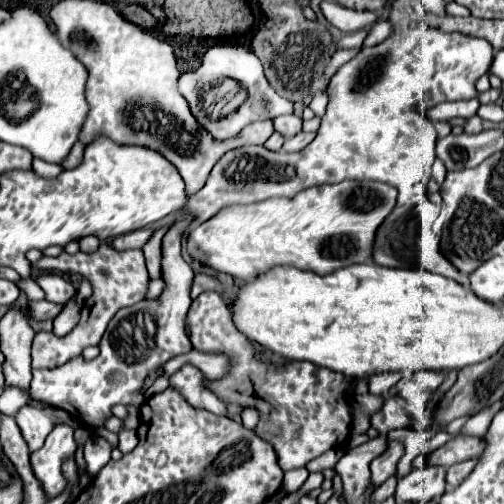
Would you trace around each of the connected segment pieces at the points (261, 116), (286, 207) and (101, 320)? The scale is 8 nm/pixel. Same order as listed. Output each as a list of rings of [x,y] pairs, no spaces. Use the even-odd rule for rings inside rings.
[[[218,44],[218,46],[212,46],[208,48],[202,58],[200,58],[200,66],[192,72],[184,72],[180,74],[178,78],[178,92],[186,98],[188,106],[190,106],[190,112],[194,114],[194,118],[198,120],[198,124],[208,130],[216,140],[226,140],[226,138],[232,138],[236,136],[244,126],[252,124],[252,122],[258,122],[258,120],[268,120],[268,118],[276,118],[276,116],[282,116],[282,114],[292,114],[294,112],[294,104],[282,96],[278,96],[274,92],[274,88],[268,84],[264,72],[262,72],[262,64],[260,60],[244,46],[240,44]],[[222,78],[234,78],[238,80],[246,90],[248,90],[248,98],[246,102],[230,116],[222,118],[222,120],[216,120],[212,122],[208,118],[208,114],[202,110],[202,104],[200,104],[200,90],[204,84],[210,84],[212,80],[222,80]]]
[[[344,180],[340,184],[302,190],[294,198],[228,206],[192,228],[186,248],[192,260],[202,266],[240,280],[252,280],[268,268],[286,264],[328,274],[350,264],[370,262],[374,232],[392,212],[396,204],[394,192],[396,188],[382,182]]]
[[[100,244],[100,248],[94,254],[84,254],[78,252],[74,256],[70,254],[60,254],[56,258],[40,258],[38,262],[32,264],[34,270],[40,272],[78,272],[82,278],[86,278],[92,284],[92,294],[86,298],[82,306],[82,316],[78,326],[66,334],[64,338],[54,336],[52,332],[38,332],[32,342],[32,358],[40,358],[40,362],[48,362],[48,368],[60,366],[66,360],[82,354],[86,346],[98,346],[108,322],[116,314],[116,304],[122,306],[132,306],[144,300],[146,288],[148,288],[148,272],[144,266],[144,256],[140,248],[132,250],[114,250],[108,244]]]

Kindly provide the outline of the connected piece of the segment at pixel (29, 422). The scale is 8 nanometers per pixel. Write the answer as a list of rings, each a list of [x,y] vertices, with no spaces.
[[[24,406],[18,414],[16,414],[16,422],[22,430],[22,436],[26,438],[26,444],[28,448],[34,452],[38,450],[46,436],[52,432],[52,428],[58,424],[58,422],[66,422],[66,424],[72,426],[74,429],[80,426],[77,419],[74,416],[70,416],[66,410],[60,410],[60,408],[34,408],[34,406]]]

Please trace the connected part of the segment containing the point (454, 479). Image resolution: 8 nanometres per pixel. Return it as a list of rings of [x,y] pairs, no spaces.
[[[472,458],[472,460],[464,460],[464,462],[450,466],[446,470],[446,492],[450,492],[454,486],[458,486],[474,470],[474,464],[476,464],[476,460]]]

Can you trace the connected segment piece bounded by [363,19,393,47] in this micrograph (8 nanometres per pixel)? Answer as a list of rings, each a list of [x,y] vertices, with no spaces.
[[[386,20],[378,21],[372,26],[372,30],[370,30],[370,34],[366,36],[364,40],[363,46],[372,47],[382,42],[382,40],[386,39],[388,34],[392,34],[393,26],[391,22]]]

